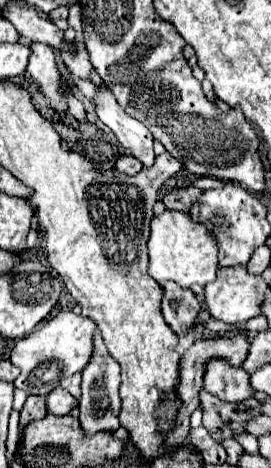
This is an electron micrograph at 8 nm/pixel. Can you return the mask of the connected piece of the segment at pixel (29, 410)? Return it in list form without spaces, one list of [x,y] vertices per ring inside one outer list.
[[[29,395],[25,405],[23,405],[23,411],[21,411],[21,421],[19,421],[19,443],[21,443],[21,437],[23,437],[23,429],[27,427],[29,421],[35,421],[35,419],[43,419],[47,415],[47,407],[45,407],[45,399],[37,397],[37,395]]]

